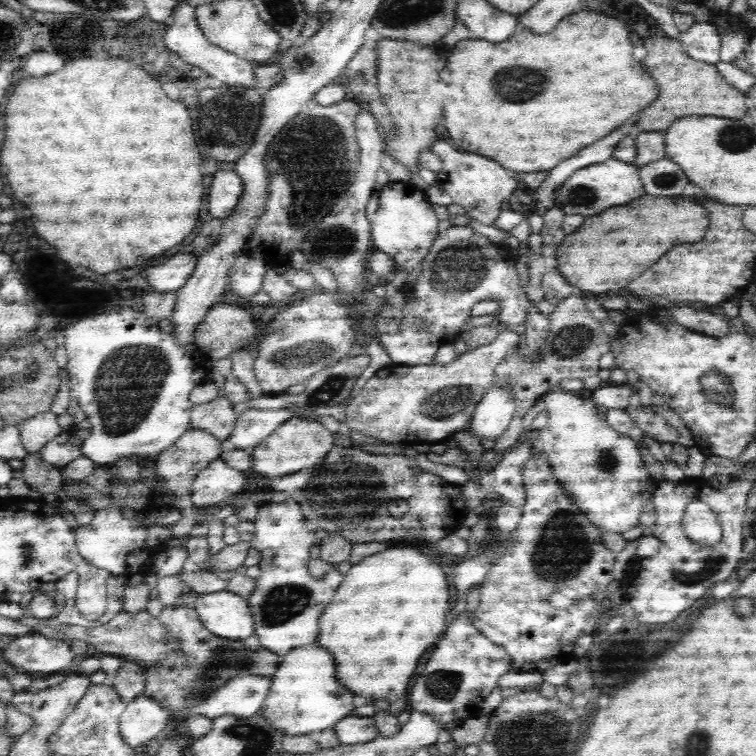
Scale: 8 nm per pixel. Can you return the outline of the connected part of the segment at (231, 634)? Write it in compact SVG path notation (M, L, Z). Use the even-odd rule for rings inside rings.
M218 591L196 596L193 607L203 625L216 636L245 640L255 633L248 601L234 592Z

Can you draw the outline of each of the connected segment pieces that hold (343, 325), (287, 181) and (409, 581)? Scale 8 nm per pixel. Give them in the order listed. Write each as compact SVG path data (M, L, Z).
M326 291L309 293L306 298L300 298L283 307L282 312L270 323L270 333L254 348L256 355L254 372L266 396L285 393L288 388L296 384L306 383L312 374L316 374L350 356L352 346L354 346L354 333L351 330L350 316L347 308L339 306L334 299L334 296Z
M352 98L334 106L320 106L314 101L308 102L274 134L264 152L264 167L268 181L266 204L247 243L248 257L261 260L270 268L289 265L289 255L298 251L298 244L302 238L312 231L315 224L330 212L334 203L342 198L342 194L348 190L357 176L361 150L356 121L362 109L364 105Z
M400 544L392 546L380 554L364 558L360 564L352 566L345 574L344 582L338 586L336 596L320 618L318 644L334 654L338 662L338 680L346 684L354 694L360 694L377 710L388 710L410 686L410 678L418 668L422 654L434 646L444 628L449 624L446 618L450 610L450 584L444 570L434 564L434 558L426 554L420 546Z

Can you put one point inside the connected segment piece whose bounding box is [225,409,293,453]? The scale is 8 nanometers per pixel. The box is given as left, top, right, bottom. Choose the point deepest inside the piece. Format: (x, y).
(252, 427)

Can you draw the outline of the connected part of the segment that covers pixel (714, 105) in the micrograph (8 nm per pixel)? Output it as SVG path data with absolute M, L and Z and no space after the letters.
M654 36L648 38L644 46L648 49L644 66L657 82L659 95L652 106L643 110L640 118L636 119L637 125L643 130L643 133L635 138L637 155L634 163L637 167L667 157L663 133L679 118L698 115L740 120L748 115L751 103L747 95L734 88L734 85L718 72L715 65L690 58L679 40Z

